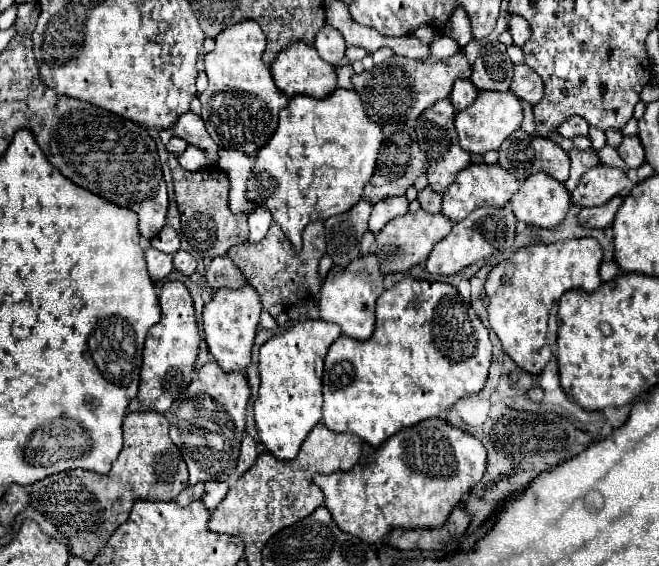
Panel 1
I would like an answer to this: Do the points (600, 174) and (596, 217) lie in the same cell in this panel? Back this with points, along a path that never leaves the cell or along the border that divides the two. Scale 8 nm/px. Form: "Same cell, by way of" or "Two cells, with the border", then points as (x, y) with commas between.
Two cells, with the border (581, 208), (599, 207), (600, 205), (603, 205), (604, 203), (610, 201), (610, 199), (616, 197), (616, 195), (625, 195)

